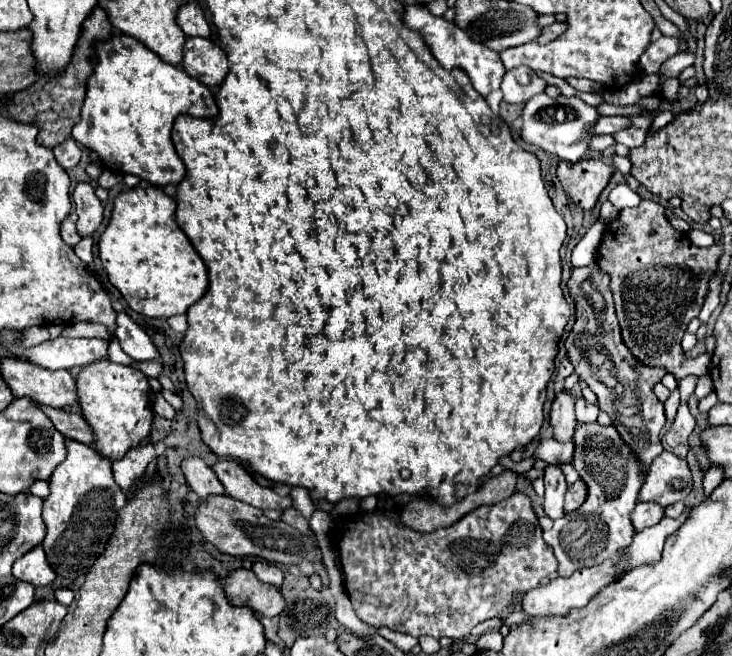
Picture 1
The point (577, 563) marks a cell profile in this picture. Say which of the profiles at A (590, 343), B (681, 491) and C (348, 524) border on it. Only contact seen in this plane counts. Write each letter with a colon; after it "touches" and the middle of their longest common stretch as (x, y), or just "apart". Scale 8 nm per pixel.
A: touches (628, 445)
B: touches (642, 484)
C: touches (552, 549)

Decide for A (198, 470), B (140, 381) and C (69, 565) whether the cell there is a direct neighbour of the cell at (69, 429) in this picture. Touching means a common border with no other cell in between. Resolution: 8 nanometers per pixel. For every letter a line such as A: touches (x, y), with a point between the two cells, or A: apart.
A: apart
B: touches (90, 425)
C: touches (79, 441)

